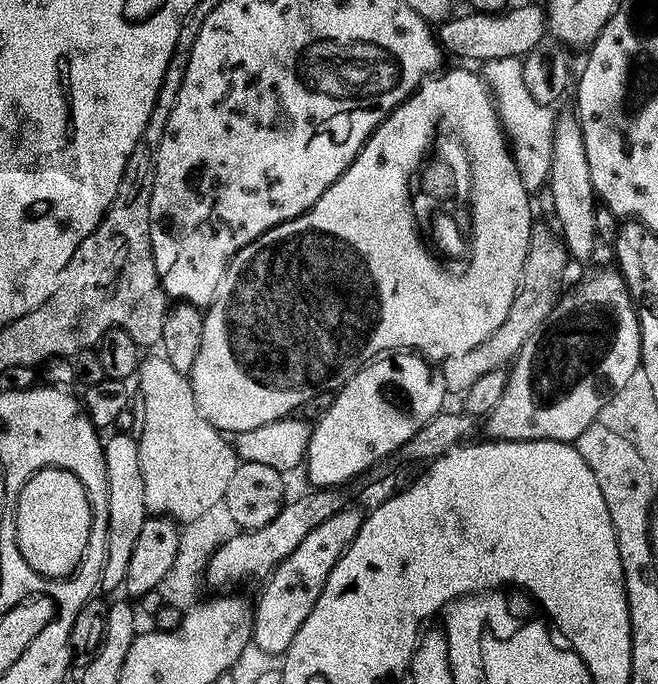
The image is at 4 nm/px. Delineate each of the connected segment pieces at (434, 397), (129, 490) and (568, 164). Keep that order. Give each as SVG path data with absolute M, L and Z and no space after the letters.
M401 350L369 364L345 388L335 393L333 400L336 401L319 417L320 425L315 425L309 443L306 471L313 489L340 490L359 476L367 477L377 464L385 463L389 459L387 456L395 457L406 442L414 438L414 434L418 434L433 418L445 411L444 399L449 399L450 393L443 375L431 367L435 368L425 357Z
M116 434L113 435L113 440L111 441L110 439L105 443L104 445L104 461L106 462L106 474L108 475L108 501L110 502L110 518L108 519L108 557L106 558L106 566L104 567L104 577L102 579L102 588L103 591L108 591L108 592L120 592L121 589L124 587L124 580L128 576L128 571L130 570L130 558L134 558L134 546L138 546L138 538L142 535L142 526L146 526L146 522L148 519L150 519L150 513L147 508L147 502L146 502L146 482L143 481L143 472L142 472L142 458L140 457L140 441L137 439L135 435L132 434Z
M561 115L556 121L554 158L552 159L552 204L556 207L559 231L573 261L588 260L596 252L596 208L598 197L590 178L590 158L586 158L586 142L582 126L575 115Z

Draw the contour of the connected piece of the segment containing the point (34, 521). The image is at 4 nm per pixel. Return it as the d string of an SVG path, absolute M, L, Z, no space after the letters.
M72 468L52 470L52 474L42 472L34 482L30 482L28 490L22 498L20 508L20 542L24 550L24 558L30 560L30 564L50 574L54 587L59 587L67 580L73 579L76 573L82 573L84 564L87 563L88 551L94 547L93 533L96 530L96 521L99 519L98 504L91 493L86 491L87 484L79 472L73 472Z

